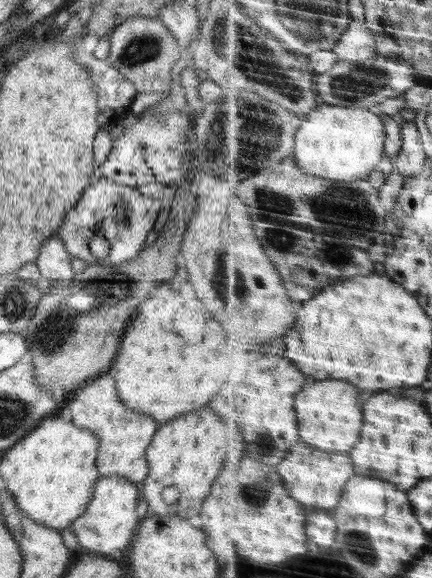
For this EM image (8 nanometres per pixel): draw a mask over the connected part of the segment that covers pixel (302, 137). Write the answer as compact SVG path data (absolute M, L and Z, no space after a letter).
M324 105L318 111L311 113L302 124L296 138L296 153L292 156L297 160L299 167L309 175L322 177L340 182L356 182L366 180L376 171L387 153L388 131L386 123L380 117L378 109L366 107Z

